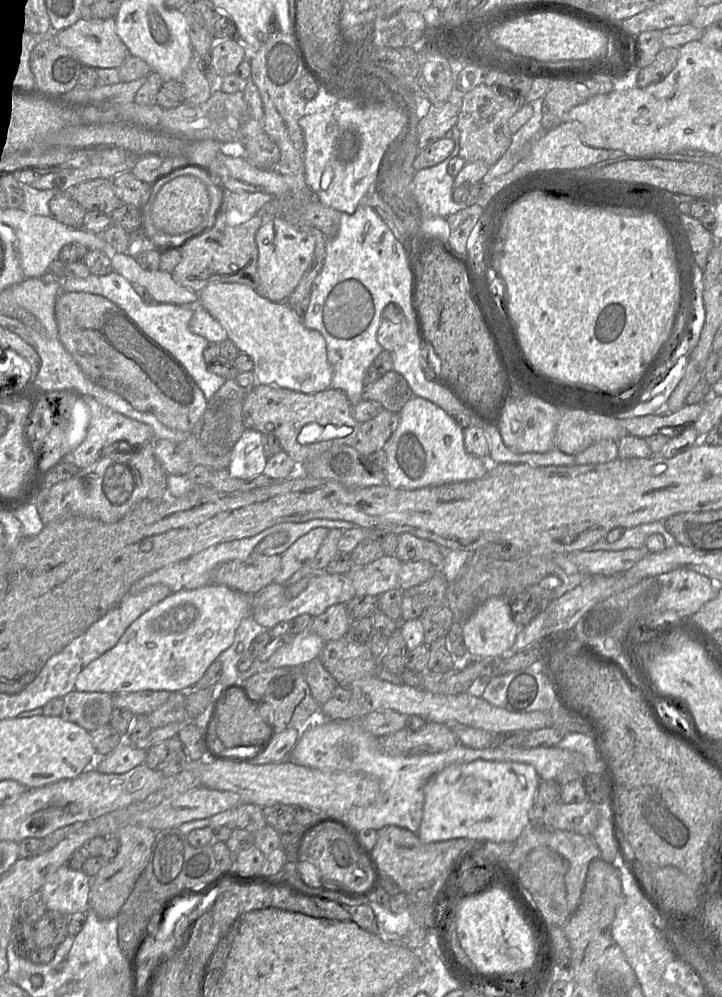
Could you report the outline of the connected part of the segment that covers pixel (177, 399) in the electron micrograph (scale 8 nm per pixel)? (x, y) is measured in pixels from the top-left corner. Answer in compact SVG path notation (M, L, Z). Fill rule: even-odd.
M60 292L55 303L59 340L93 383L116 393L134 409L154 415L166 427L184 433L196 430L208 401L183 364L155 345L144 330L120 307L101 295Z

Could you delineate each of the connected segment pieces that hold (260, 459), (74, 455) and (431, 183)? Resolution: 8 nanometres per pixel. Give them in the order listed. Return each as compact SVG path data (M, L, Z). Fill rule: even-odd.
M245 429L232 449L227 470L233 478L251 480L263 473L267 460L263 449L263 434Z
M80 396L89 411L89 425L86 436L81 444L65 455L61 461L69 462L81 469L112 453L131 452L154 439L150 426L113 411L91 396Z
M455 125L451 129L453 133L454 149L451 154L436 166L425 168L416 172L412 181L412 193L424 217L447 218L467 207L466 204L458 204L453 201L454 178L448 173L448 165L452 159L458 156L460 150L460 132Z

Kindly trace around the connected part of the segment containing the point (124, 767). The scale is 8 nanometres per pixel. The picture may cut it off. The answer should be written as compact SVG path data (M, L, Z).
M124 741L113 751L98 757L91 766L102 774L124 774L142 765L146 760L146 751L137 749L133 744Z

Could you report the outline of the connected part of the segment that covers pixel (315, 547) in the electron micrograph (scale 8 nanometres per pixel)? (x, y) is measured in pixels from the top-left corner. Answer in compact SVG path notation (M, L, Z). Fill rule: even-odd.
M317 528L298 538L283 554L281 569L274 582L285 585L286 581L308 560L315 557L326 539L329 529Z

